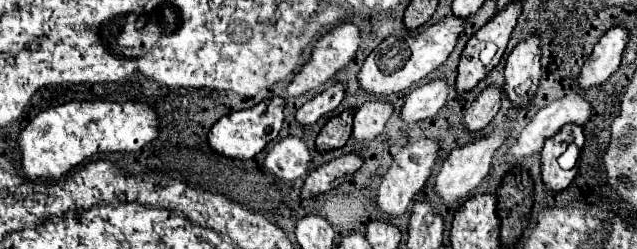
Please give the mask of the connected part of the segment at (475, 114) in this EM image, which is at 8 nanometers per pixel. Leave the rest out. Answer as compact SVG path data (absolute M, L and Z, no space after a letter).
M487 86L483 92L477 94L473 104L465 110L465 124L469 132L479 132L493 120L501 106L501 94L501 86Z

